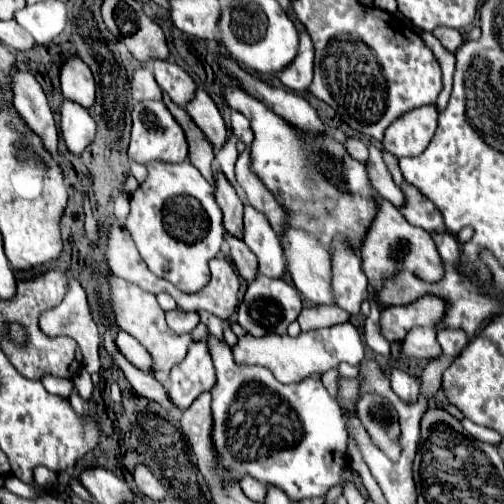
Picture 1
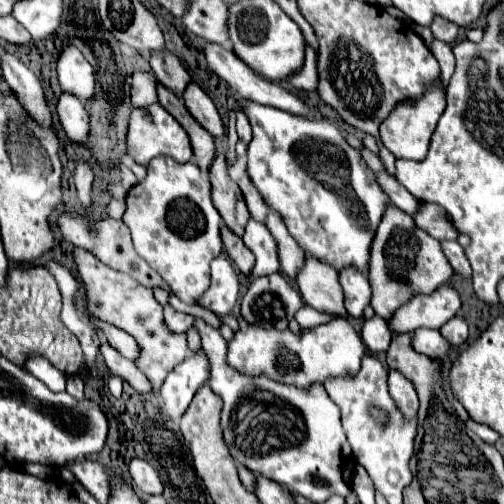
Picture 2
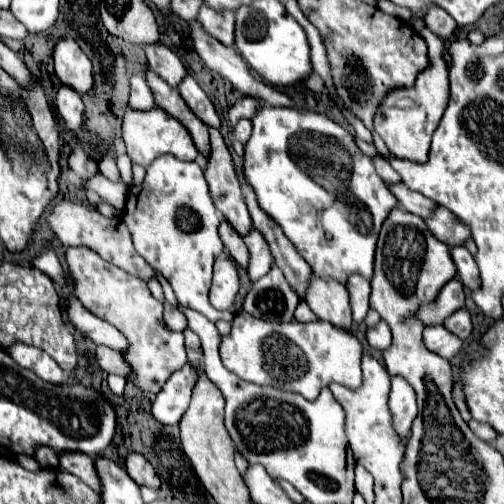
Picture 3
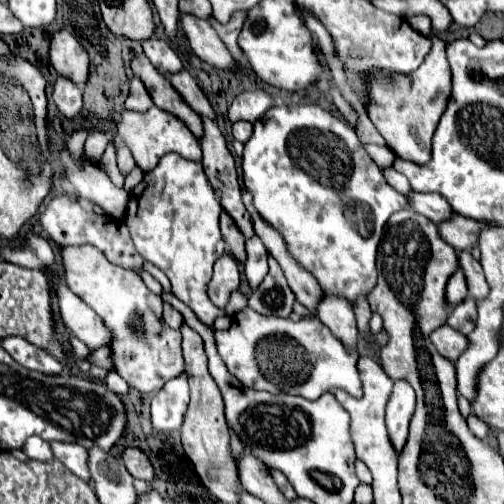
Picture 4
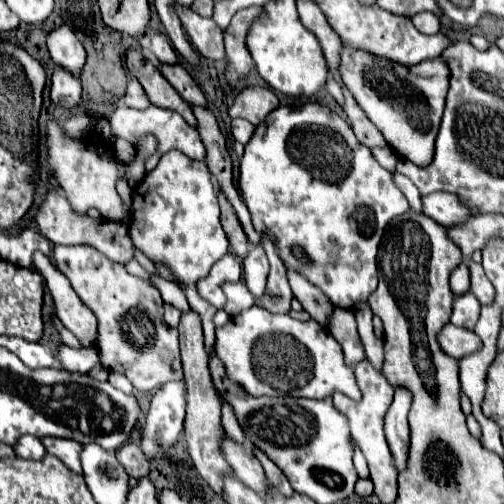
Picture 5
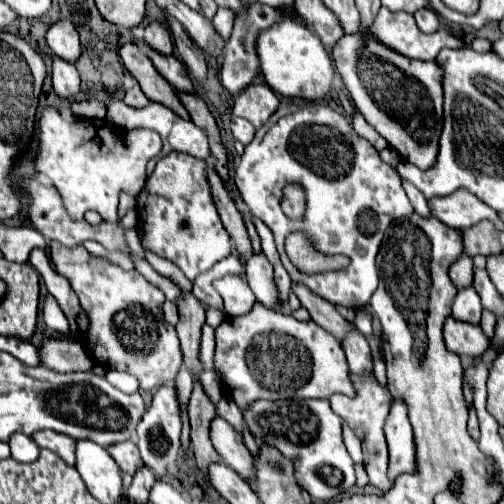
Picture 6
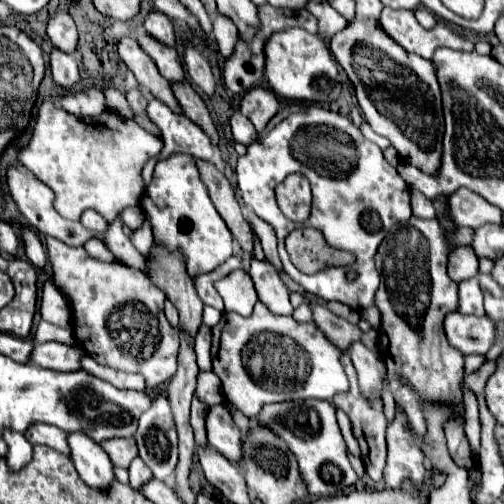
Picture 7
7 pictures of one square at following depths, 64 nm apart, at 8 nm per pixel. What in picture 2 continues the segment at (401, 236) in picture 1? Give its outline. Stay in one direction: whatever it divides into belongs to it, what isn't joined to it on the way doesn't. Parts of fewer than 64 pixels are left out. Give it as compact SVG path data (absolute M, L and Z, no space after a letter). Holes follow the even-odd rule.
M390 204L376 230L370 252L368 280L372 286L370 306L374 312L384 320L390 320L392 314L400 306L408 304L416 294L432 294L442 284L450 282L452 276L454 270L442 252L442 244L428 236L428 232L420 230L410 214L404 214L400 208Z

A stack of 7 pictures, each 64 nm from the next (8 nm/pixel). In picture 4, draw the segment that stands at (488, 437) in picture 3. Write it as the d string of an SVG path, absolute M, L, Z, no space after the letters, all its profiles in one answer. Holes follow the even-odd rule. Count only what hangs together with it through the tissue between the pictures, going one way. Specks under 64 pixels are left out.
M474 414L468 416L468 426L470 430L478 436L478 438L486 438L488 436L488 424L484 424L480 418L476 418Z

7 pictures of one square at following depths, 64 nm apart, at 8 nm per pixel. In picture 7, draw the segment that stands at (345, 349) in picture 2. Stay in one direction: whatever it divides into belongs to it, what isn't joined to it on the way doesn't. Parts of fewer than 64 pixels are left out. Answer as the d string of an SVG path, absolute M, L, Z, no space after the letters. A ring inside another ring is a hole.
M260 302L248 318L224 310L220 342L212 346L214 374L222 380L224 396L248 418L258 416L266 404L306 398L332 400L338 392L346 392L348 378L338 358L340 350L336 350L316 324L302 324L288 316L276 316Z

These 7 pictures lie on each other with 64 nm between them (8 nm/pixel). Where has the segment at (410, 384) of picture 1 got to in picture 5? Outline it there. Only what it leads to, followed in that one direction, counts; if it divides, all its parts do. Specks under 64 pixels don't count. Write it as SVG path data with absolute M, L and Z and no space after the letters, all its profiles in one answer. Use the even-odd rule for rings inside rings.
M398 388L394 392L394 402L384 420L384 432L394 456L396 470L404 470L410 452L410 424L408 424L408 410L410 410L410 392Z

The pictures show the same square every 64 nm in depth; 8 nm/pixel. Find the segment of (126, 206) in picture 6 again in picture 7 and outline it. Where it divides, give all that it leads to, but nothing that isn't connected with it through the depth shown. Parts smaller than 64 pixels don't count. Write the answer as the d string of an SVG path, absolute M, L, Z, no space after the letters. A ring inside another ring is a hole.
M121 213L115 218L114 222L110 224L106 236L104 236L104 244L106 248L114 254L116 260L120 260L126 266L134 266L140 268L142 272L146 272L144 268L144 256L132 246L132 242L128 240L128 236L122 230L123 222Z

